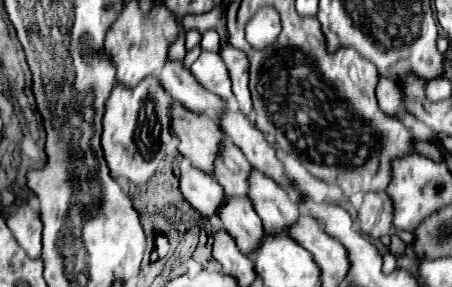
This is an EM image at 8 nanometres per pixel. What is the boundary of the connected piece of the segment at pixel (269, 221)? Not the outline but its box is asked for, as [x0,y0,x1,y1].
[248,170,300,234]

